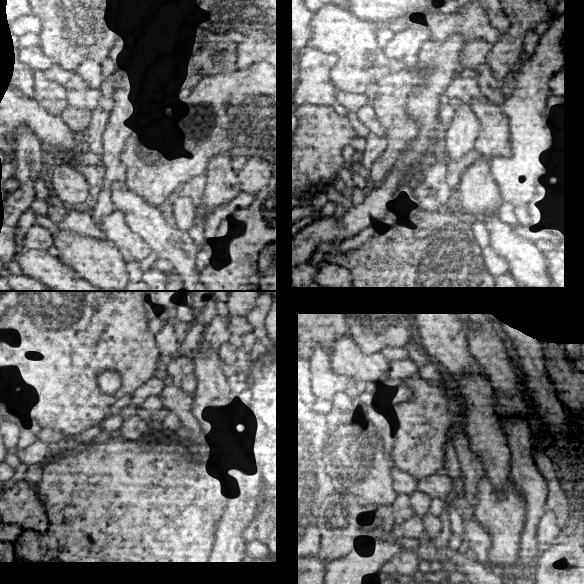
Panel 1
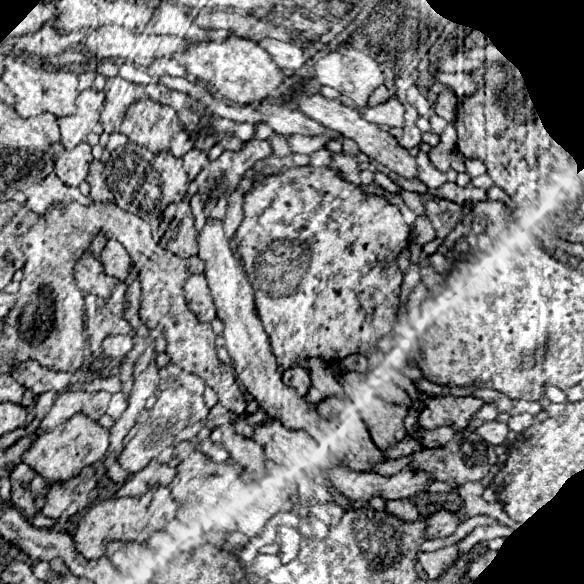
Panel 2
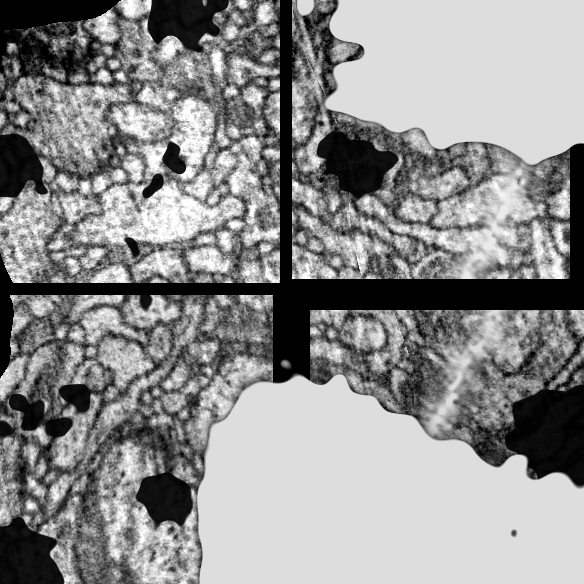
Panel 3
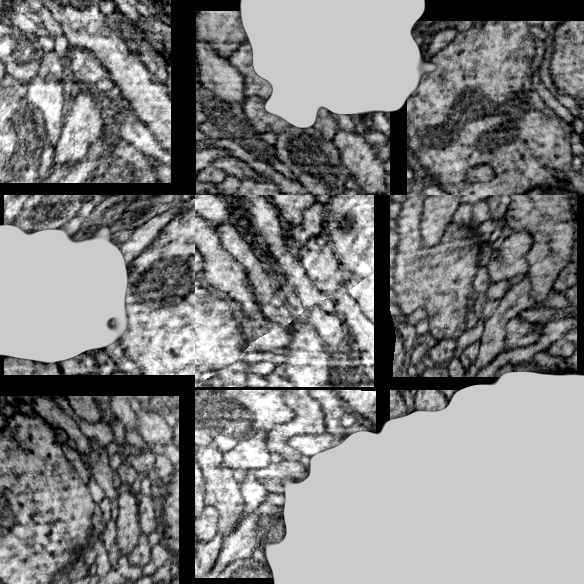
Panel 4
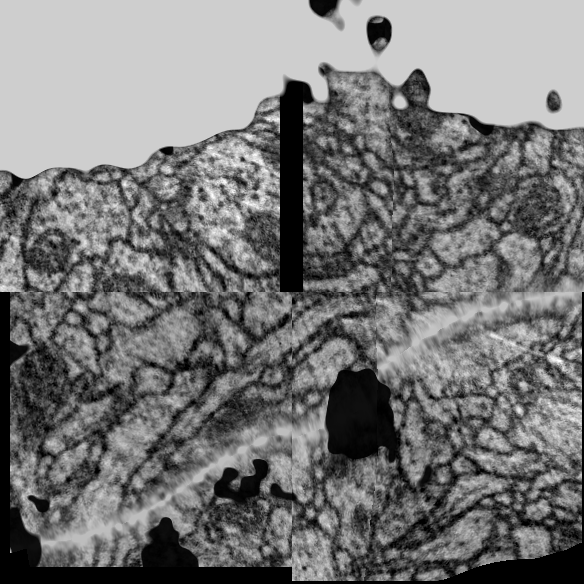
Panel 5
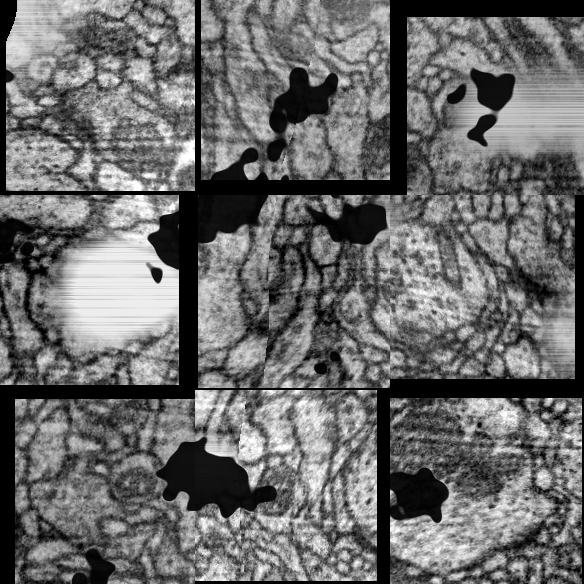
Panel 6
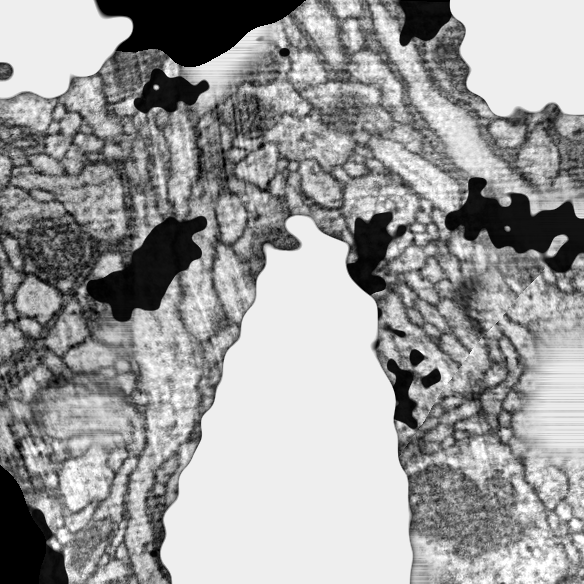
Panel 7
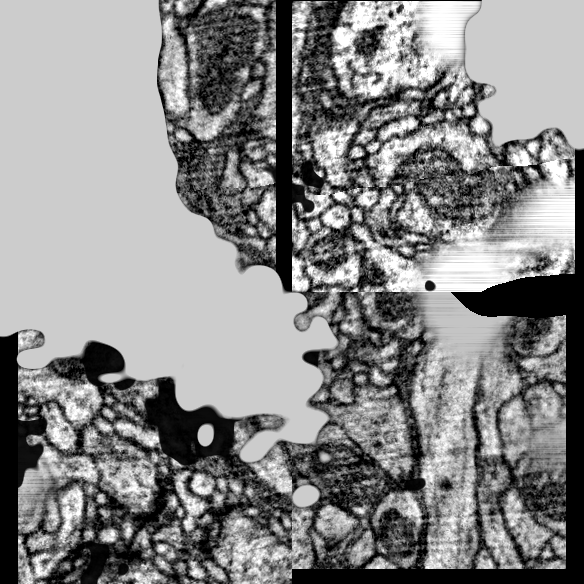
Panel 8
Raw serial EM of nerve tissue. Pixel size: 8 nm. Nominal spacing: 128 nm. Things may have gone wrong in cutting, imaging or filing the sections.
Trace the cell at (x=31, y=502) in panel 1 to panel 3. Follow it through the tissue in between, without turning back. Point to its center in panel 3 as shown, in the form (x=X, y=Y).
(x=68, y=448)

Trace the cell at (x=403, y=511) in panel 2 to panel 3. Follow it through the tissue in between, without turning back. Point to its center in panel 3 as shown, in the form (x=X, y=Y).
(x=41, y=307)

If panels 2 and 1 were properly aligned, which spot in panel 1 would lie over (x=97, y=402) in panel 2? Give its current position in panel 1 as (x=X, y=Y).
(x=132, y=252)

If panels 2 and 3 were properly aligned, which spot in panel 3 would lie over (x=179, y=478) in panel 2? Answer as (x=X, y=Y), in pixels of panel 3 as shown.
(x=199, y=195)

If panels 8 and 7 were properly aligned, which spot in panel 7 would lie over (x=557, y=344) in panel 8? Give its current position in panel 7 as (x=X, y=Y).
(x=278, y=122)

